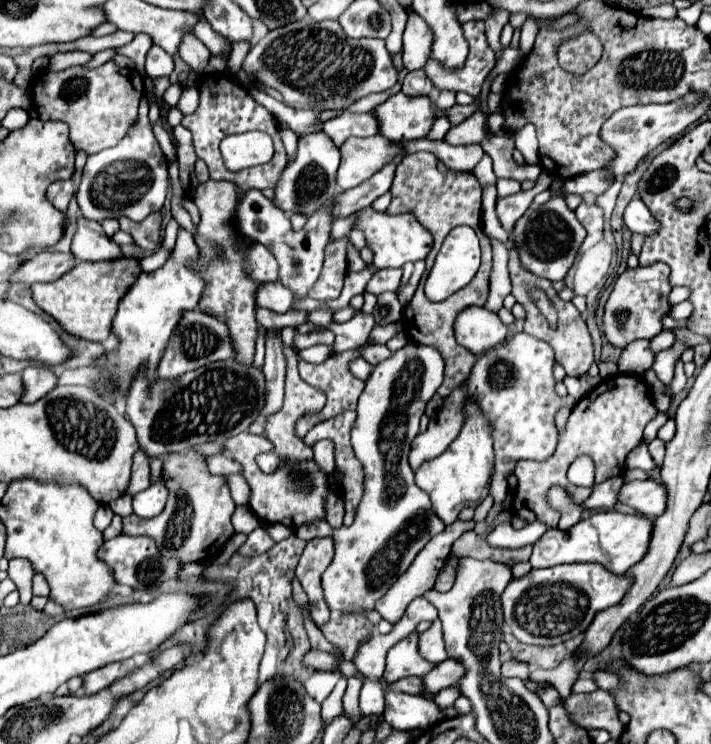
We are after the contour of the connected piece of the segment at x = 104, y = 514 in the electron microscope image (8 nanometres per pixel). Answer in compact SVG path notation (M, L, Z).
M100 506L98 512L96 512L96 516L94 516L94 526L98 530L106 530L110 526L112 518L114 518L114 512L108 506Z

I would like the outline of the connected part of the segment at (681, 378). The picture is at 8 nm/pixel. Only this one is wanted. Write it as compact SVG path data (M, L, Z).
M678 358L676 360L676 376L674 376L674 382L670 384L672 386L672 394L678 394L686 384L686 376L684 376L684 370L682 370L682 360Z

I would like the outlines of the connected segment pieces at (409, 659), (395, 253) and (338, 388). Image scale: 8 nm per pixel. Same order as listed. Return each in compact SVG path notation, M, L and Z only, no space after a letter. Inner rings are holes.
M412 632L388 650L384 680L386 684L394 684L408 676L426 676L434 666L436 664L428 662L418 652L418 634Z
M370 206L360 210L358 214L358 222L354 228L364 230L368 246L374 250L374 266L378 270L382 268L400 268L406 262L418 262L418 260L426 260L428 252L432 250L432 234L416 220L416 216L412 214L398 214L398 216L390 216L384 212L376 212Z
M356 348L356 350L346 350L346 352L340 352L340 354L332 354L332 356L330 356L328 360L324 360L322 364L310 364L310 362L300 362L300 364L298 364L300 376L302 376L308 384L324 390L326 396L328 396L328 402L326 402L326 406L324 406L320 412L302 416L302 418L296 422L296 436L298 436L298 438L304 438L304 436L308 434L308 430L314 428L316 424L320 424L322 420L330 420L330 418L334 418L334 416L338 416L338 414L342 414L342 412L346 412L346 410L356 410L358 396L360 396L362 390L364 390L364 382L358 380L358 378L350 372L350 368L348 368L348 364L350 364L354 358L360 358L360 348Z

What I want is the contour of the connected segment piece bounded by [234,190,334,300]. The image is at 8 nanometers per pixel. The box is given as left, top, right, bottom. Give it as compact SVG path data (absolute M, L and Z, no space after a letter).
M248 190L240 194L240 200L236 204L234 210L234 220L238 230L250 238L256 240L260 244L264 244L278 260L280 264L280 282L296 292L296 300L302 300L308 290L312 288L312 284L318 280L320 270L322 270L322 262L324 262L324 248L330 242L330 228L332 228L332 200L328 200L324 206L320 206L320 210L316 210L306 226L300 232L292 230L290 218L280 212L278 206L272 204L272 200L268 200L260 190Z

